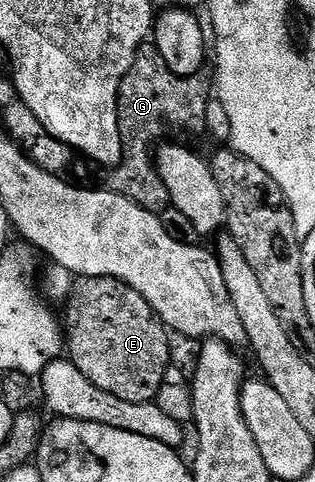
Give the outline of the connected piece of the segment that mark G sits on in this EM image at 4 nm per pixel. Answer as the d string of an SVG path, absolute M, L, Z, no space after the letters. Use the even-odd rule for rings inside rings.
M156 45L140 46L134 56L134 64L130 64L130 72L126 72L118 92L118 132L124 155L120 165L109 173L112 175L104 182L105 189L116 195L126 196L126 200L138 204L138 208L157 216L171 207L170 192L167 191L166 184L155 179L149 180L150 174L144 170L146 156L153 153L167 126L173 126L176 130L203 131L209 101L209 79L207 82L200 74L175 77L166 68L166 60L162 60Z

